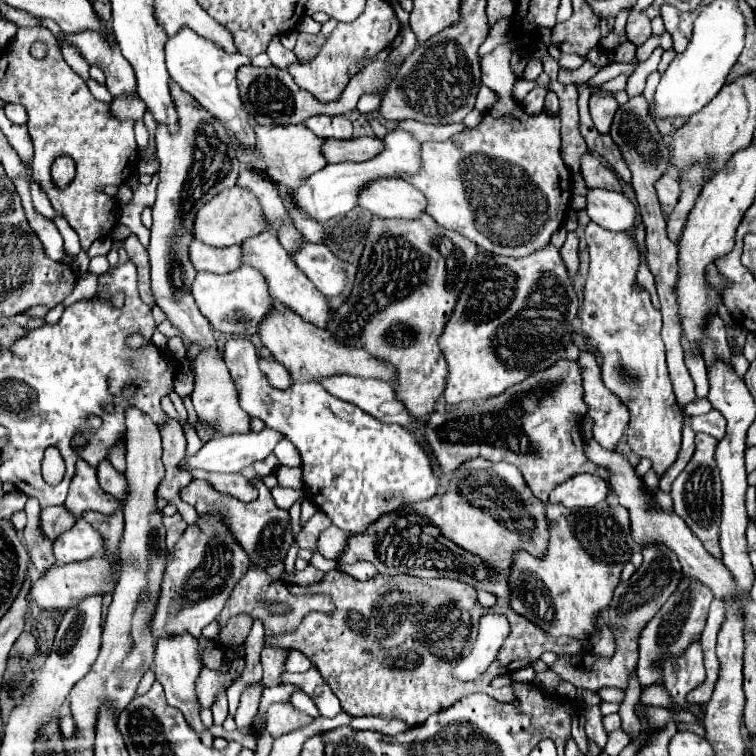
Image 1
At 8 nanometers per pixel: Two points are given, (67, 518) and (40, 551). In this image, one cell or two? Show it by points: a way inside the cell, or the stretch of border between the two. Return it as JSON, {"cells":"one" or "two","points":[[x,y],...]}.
{"cells":"two","points":[[42,508],[40,512],[40,528],[42,534],[44,534],[44,536],[53,544]]}

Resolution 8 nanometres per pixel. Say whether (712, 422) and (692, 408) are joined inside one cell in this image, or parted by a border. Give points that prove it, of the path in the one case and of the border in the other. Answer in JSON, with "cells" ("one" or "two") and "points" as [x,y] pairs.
{"cells":"two","points":[[690,417],[699,417],[699,415],[705,415],[705,413],[709,413],[709,411],[711,411],[711,409],[713,408]]}

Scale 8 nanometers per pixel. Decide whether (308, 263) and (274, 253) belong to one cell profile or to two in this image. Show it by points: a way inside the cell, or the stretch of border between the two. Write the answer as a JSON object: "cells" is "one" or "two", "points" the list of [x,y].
{"cells":"two","points":[[292,255],[298,268],[328,298]]}

